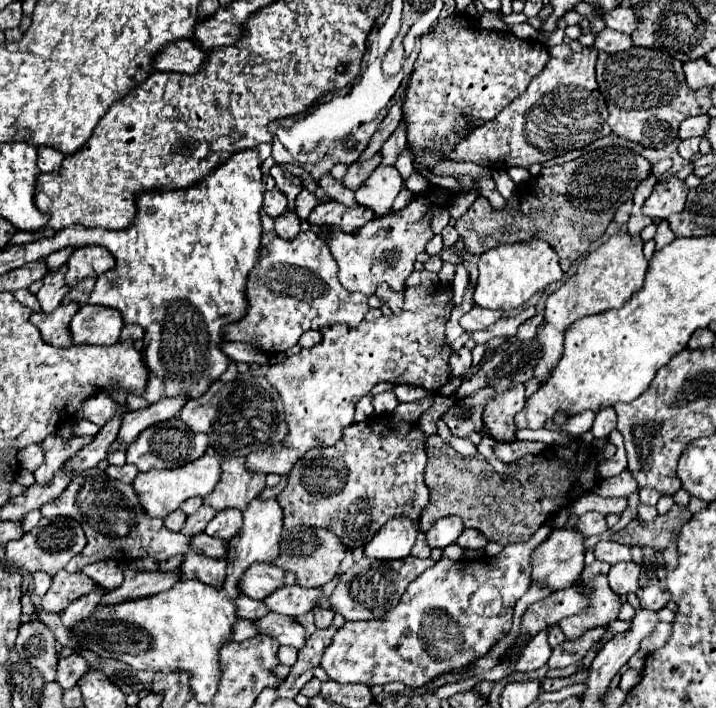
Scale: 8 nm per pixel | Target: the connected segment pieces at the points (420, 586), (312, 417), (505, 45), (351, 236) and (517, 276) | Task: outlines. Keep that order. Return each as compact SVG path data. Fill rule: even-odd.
M544 523L532 539L524 543L506 545L496 557L480 557L480 559L438 559L432 567L428 567L416 581L412 581L402 595L400 603L382 615L380 619L370 621L354 621L344 623L326 647L320 667L326 675L336 683L364 683L364 685L384 685L392 681L402 681L406 687L422 687L428 679L442 675L444 671L460 669L480 657L484 657L512 627L512 613L516 601L530 587L530 555L532 551L548 539L552 527Z
M432 285L408 287L400 315L382 315L374 321L364 319L358 327L346 323L322 327L322 341L318 345L270 365L266 377L282 397L290 433L284 443L248 455L246 467L260 473L290 473L294 463L308 449L340 439L342 429L354 421L356 403L380 381L416 385L428 391L446 383L450 377L448 357L452 351L444 335L444 325L450 319L452 307L450 287L442 285L442 291Z
M464 13L440 19L436 27L422 35L420 55L414 63L410 87L404 101L404 119L408 119L408 145L418 165L434 167L444 155L464 139L468 127L456 111L490 121L516 95L522 95L532 77L548 61L548 49L538 41L524 41L510 31L488 31Z
M428 187L412 195L410 203L390 215L380 219L372 219L352 233L344 233L338 227L324 225L324 231L330 231L330 237L318 233L318 237L328 245L334 261L338 263L338 279L348 291L360 291L364 295L374 295L380 283L388 283L394 291L404 289L406 277L414 271L416 255L424 251L426 243L434 237L430 229L430 219L436 207L444 207L448 203L448 195L452 189L444 187Z
M532 239L526 243L522 241L512 245L496 245L480 255L478 271L480 271L480 277L474 293L476 305L486 309L502 309L506 313L524 305L536 291L542 291L550 283L556 283L562 279L560 257L542 239Z

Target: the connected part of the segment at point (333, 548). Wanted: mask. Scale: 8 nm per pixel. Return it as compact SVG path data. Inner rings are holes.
M292 527L284 529L280 541L280 555L272 561L272 565L284 571L292 571L300 587L322 587L324 583L332 581L338 575L338 565L344 555L346 547L330 531L312 527Z

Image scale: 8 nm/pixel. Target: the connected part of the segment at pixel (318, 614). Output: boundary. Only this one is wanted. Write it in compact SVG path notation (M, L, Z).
M314 607L314 609L312 609L312 613L314 613L314 623L316 623L316 627L318 627L318 629L326 629L326 627L330 627L332 617L334 617L334 613L332 613L330 609Z

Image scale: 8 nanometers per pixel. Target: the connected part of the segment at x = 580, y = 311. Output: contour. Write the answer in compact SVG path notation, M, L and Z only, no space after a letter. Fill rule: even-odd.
M616 233L608 241L604 241L598 249L590 251L586 259L580 261L578 271L552 295L546 299L546 323L540 327L536 339L540 339L544 347L544 355L534 371L534 377L548 379L552 367L562 357L562 343L564 343L564 331L580 317L584 315L596 315L604 313L608 309L618 309L624 305L624 301L630 299L630 295L642 287L648 261L642 253L642 237L630 235L630 233Z

